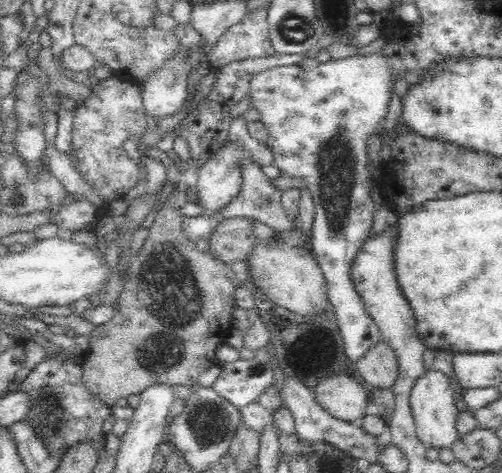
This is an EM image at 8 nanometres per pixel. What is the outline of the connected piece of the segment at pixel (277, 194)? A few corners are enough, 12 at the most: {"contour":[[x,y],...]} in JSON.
{"contour":[[242,161],[242,186],[221,218],[244,216],[290,231],[284,190],[260,165]]}

